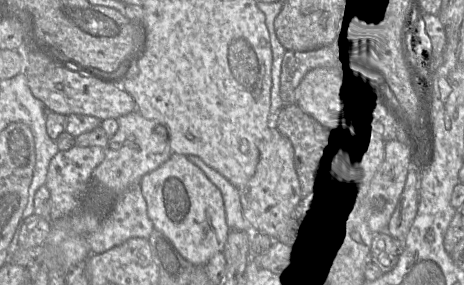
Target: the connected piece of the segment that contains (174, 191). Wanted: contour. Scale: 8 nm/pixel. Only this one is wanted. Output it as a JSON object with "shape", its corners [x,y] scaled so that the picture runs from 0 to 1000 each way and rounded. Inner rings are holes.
{"shape":[[[373,537],[343,589],[306,621],[302,656],[332,800],[375,856],[394,905],[418,933],[438,933],[466,888],[483,881],[496,804],[487,775],[478,677],[403,547]]]}

